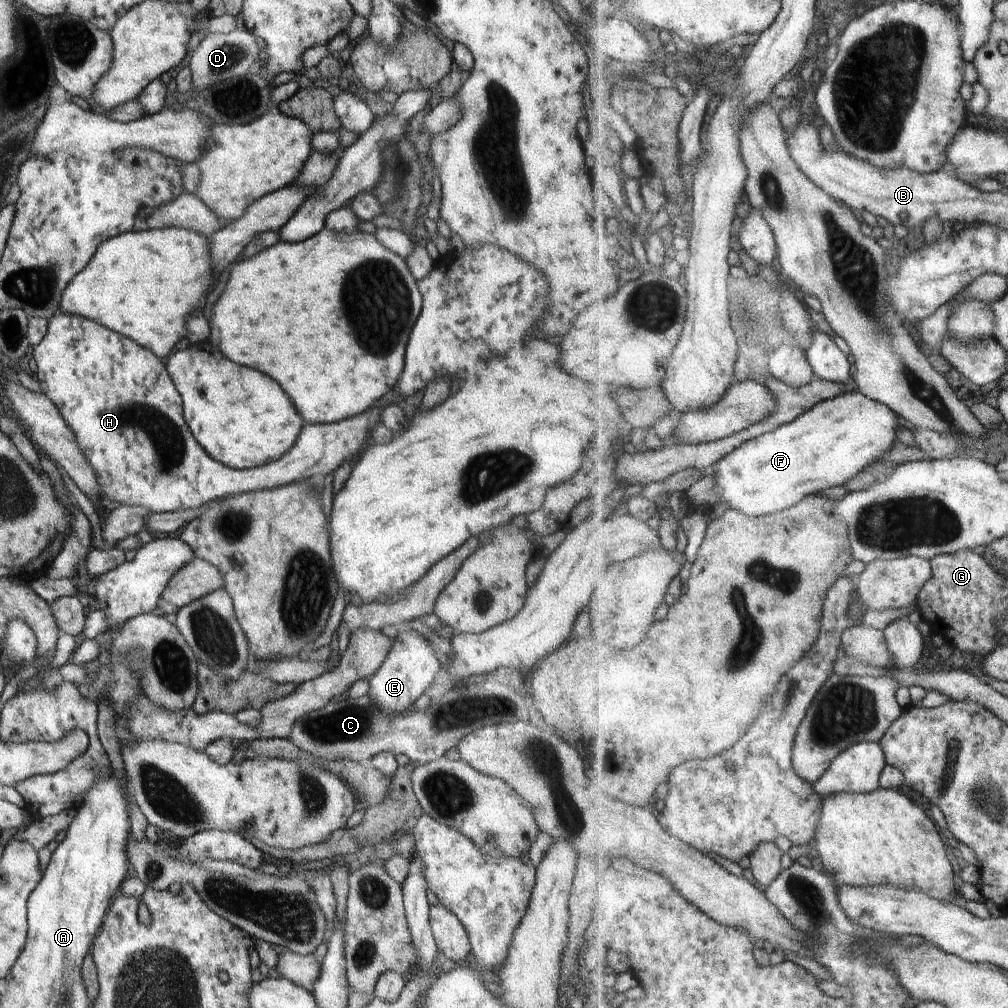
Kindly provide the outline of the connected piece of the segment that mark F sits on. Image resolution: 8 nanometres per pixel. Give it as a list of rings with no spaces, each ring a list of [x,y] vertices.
[[[860,390],[817,404],[793,423],[748,441],[717,463],[714,476],[721,502],[728,504],[729,509],[757,517],[791,509],[801,500],[828,488],[846,486],[862,471],[882,460],[899,443],[896,434],[900,428],[898,415],[887,404],[866,396]]]

